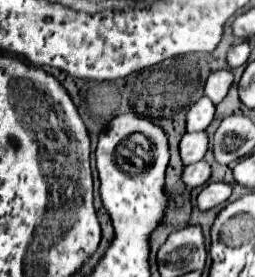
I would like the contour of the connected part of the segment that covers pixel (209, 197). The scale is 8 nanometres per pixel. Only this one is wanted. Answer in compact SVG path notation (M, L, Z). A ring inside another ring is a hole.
M206 183L198 195L200 211L208 211L224 203L232 195L232 185L228 183Z

